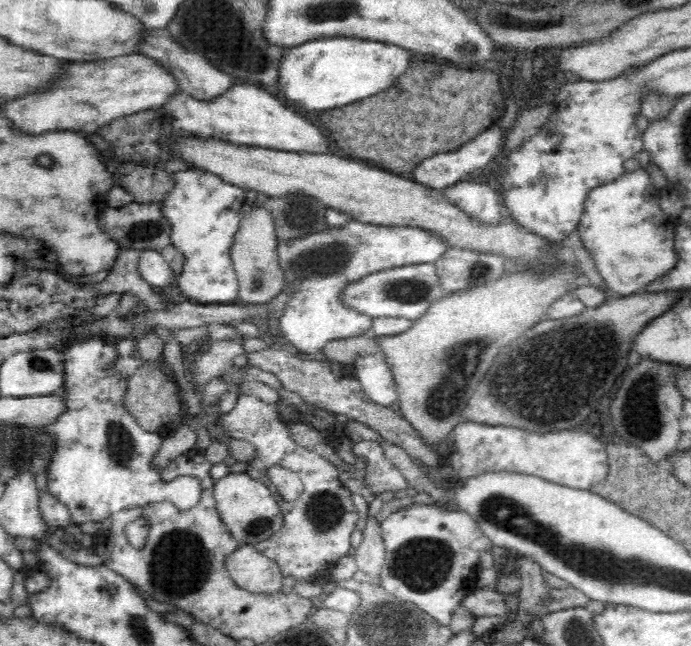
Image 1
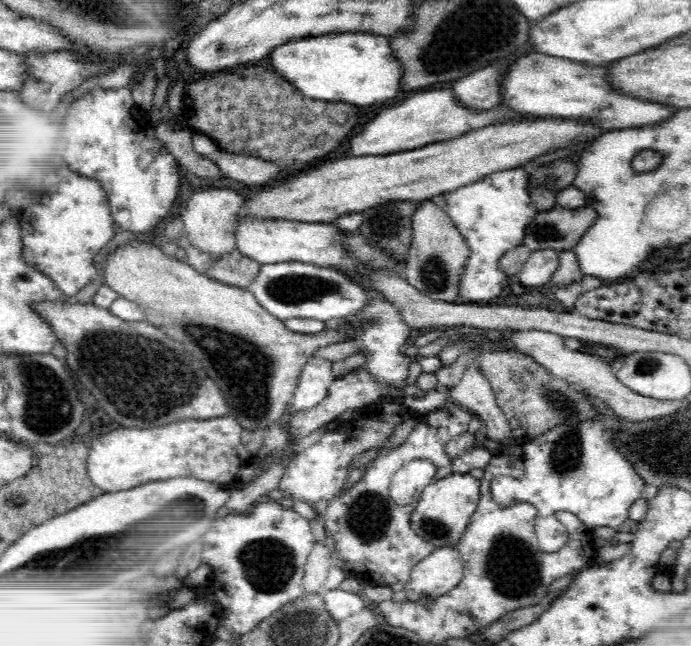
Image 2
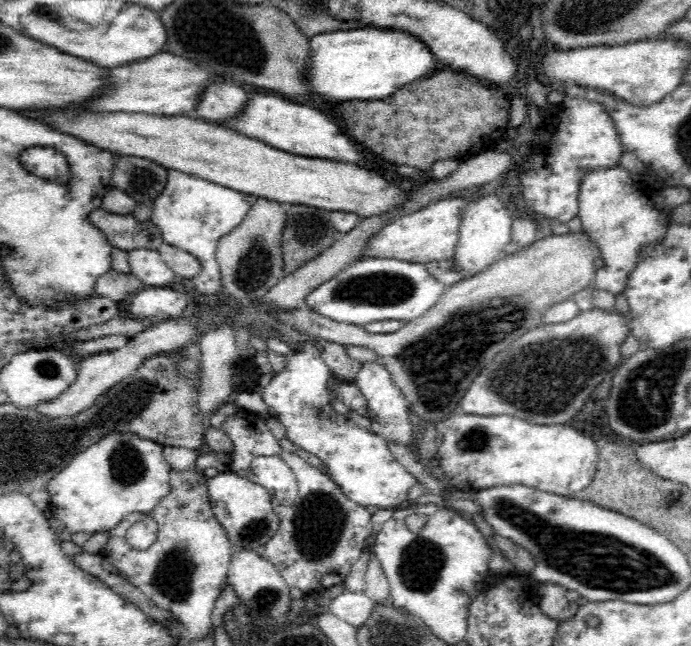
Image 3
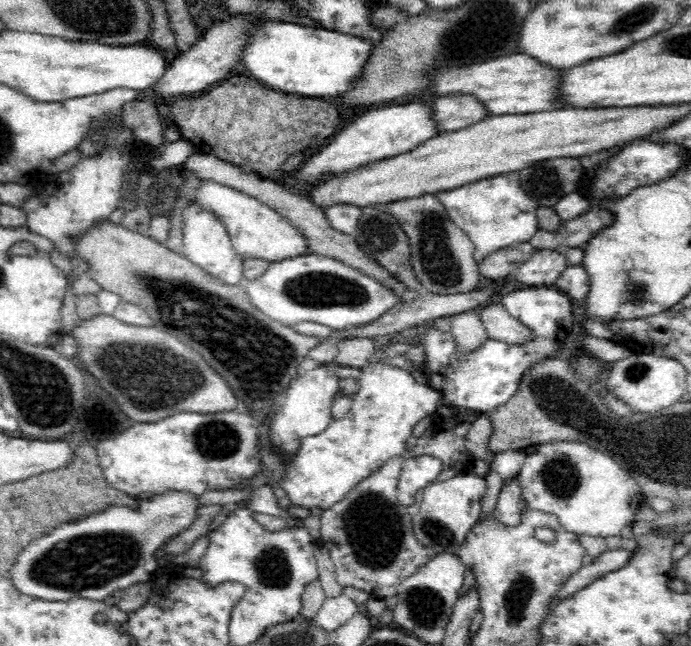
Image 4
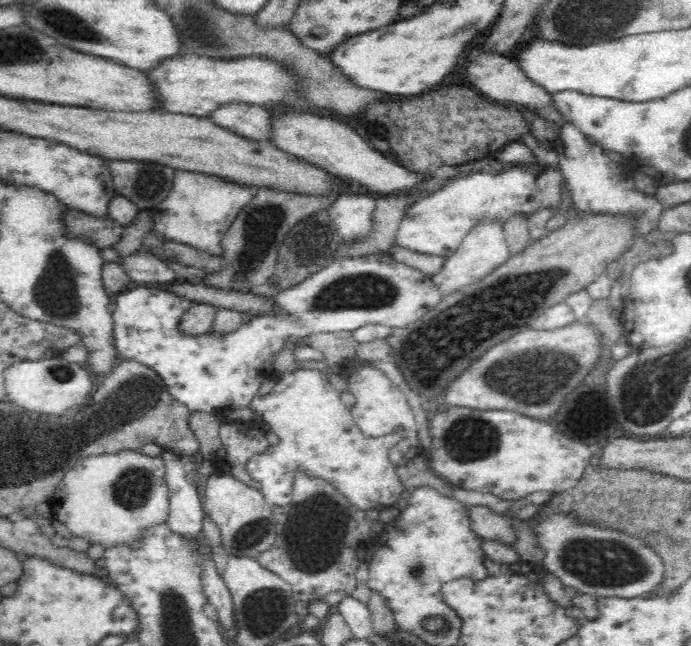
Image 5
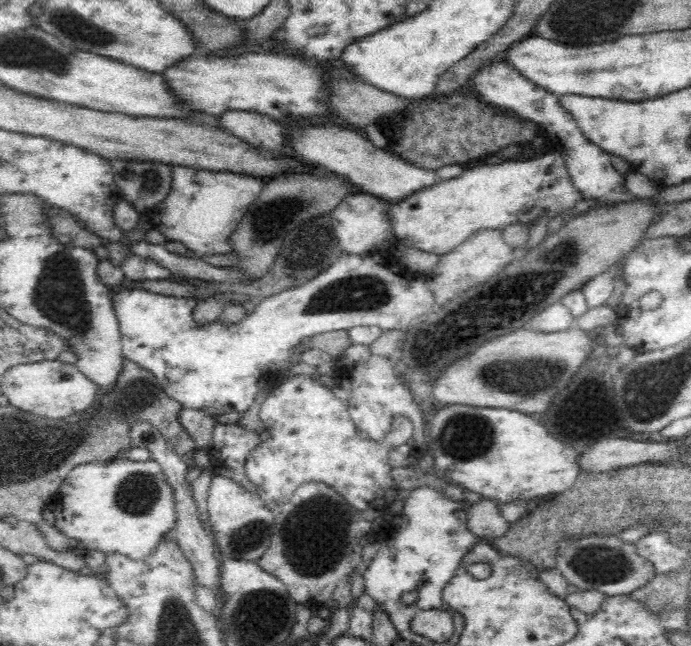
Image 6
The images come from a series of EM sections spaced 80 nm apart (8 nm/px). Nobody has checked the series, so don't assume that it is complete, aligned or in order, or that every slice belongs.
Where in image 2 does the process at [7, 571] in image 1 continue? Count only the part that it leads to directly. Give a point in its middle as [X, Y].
[614, 604]

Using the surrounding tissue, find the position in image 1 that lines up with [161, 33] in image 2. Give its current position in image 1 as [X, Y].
[529, 33]

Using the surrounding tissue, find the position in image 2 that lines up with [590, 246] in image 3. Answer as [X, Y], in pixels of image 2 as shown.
[100, 246]

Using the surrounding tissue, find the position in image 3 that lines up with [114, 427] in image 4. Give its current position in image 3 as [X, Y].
[576, 427]

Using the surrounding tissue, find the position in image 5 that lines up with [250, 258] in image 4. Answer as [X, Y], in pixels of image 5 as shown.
[440, 258]

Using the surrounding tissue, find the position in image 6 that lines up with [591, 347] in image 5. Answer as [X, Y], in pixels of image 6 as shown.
[591, 347]

